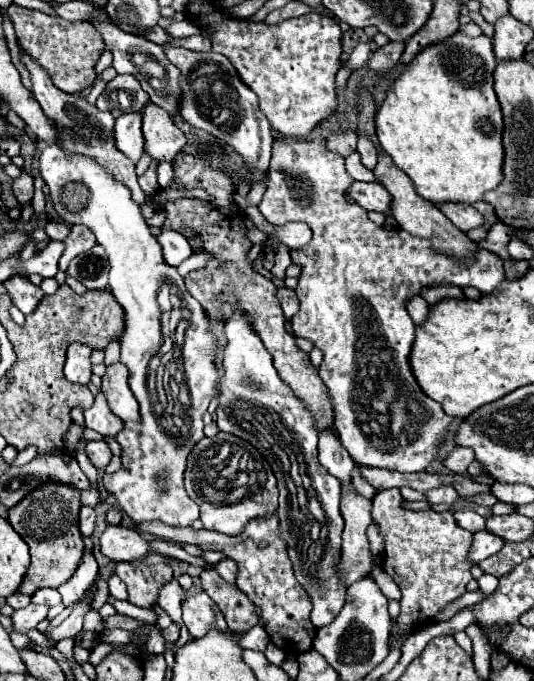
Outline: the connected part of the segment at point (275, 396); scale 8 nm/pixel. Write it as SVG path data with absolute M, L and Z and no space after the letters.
M236 306L234 314L226 320L224 334L228 338L228 344L224 348L224 376L220 380L216 422L222 432L236 434L238 438L244 438L246 442L256 446L256 450L260 450L260 454L272 466L280 490L278 516L280 516L282 538L288 544L288 554L290 560L294 562L296 580L304 586L304 590L308 590L312 598L314 608L310 620L316 628L322 628L340 614L346 598L346 588L340 586L336 576L336 566L340 562L340 548L342 548L342 532L344 532L344 518L340 518L340 482L320 466L316 458L318 432L314 430L314 420L310 412L306 410L304 402L294 396L290 386L284 384L276 374L276 368L272 366L272 354L268 354L260 336L252 328L248 314L240 310L240 306Z

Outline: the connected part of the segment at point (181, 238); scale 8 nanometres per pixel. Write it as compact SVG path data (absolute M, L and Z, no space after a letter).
M162 230L162 234L158 236L158 242L162 244L164 260L170 266L178 266L188 256L192 256L192 248L188 244L188 238L176 230Z

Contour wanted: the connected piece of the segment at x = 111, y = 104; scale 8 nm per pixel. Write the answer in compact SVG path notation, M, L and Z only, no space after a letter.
M122 74L106 84L96 106L98 110L108 110L114 118L120 118L124 112L140 112L148 102L150 96L142 90L140 82L130 74Z

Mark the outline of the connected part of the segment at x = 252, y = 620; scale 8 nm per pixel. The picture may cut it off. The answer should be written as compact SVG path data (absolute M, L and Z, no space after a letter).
M204 570L200 574L202 590L216 602L222 610L228 630L232 634L246 634L250 628L258 624L256 606L240 592L238 586L224 582L214 570Z

